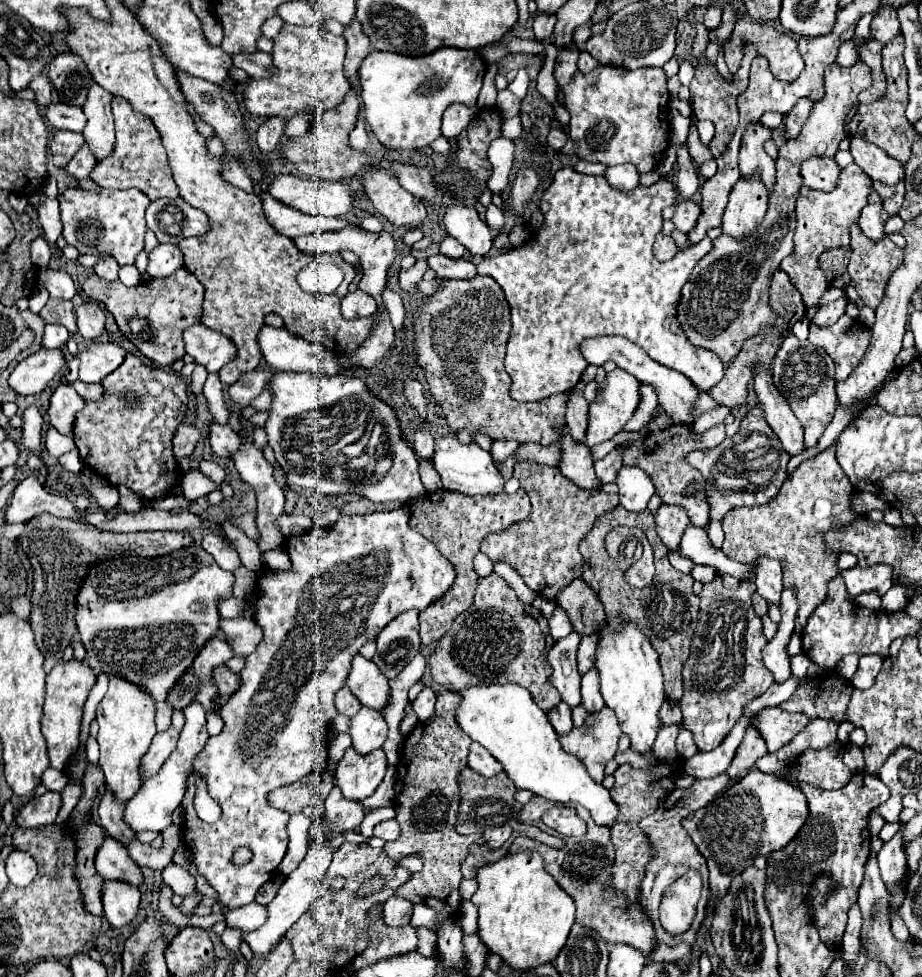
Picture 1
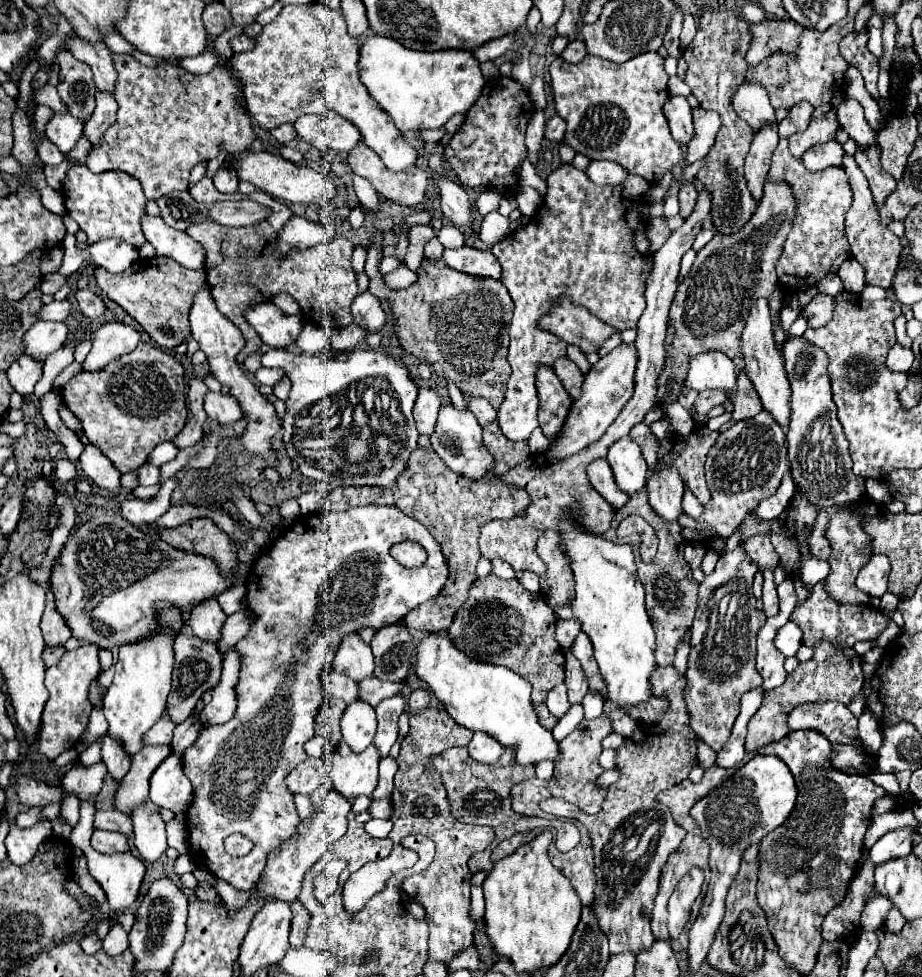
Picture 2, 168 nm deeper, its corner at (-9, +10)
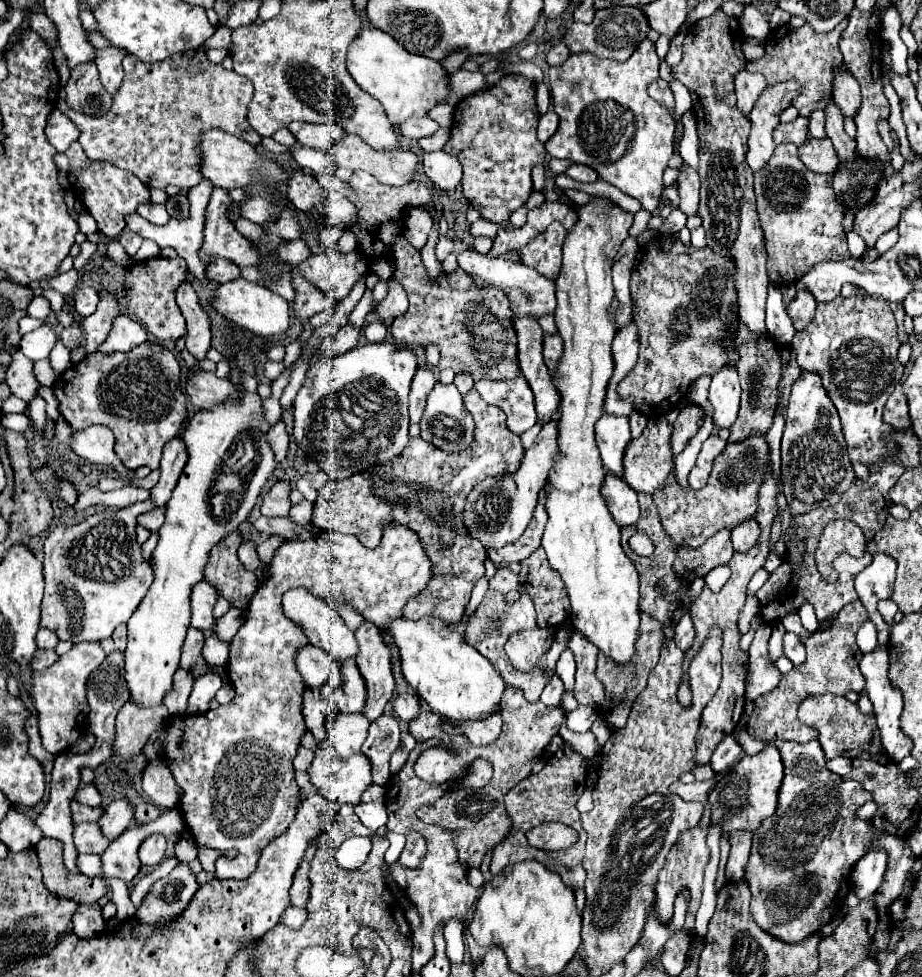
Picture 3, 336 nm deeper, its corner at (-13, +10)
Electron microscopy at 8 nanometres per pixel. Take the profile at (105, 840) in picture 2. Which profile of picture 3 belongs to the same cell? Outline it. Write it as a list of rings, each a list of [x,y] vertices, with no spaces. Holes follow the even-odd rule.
[[[77,823],[73,827],[73,843],[77,853],[101,855],[109,847],[105,837],[101,837],[101,829],[97,823]]]

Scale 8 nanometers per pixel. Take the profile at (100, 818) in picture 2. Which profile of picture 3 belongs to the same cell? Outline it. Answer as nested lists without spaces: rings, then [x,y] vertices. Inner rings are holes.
[[[71,801],[71,819],[73,823],[83,823],[83,821],[97,821],[101,817],[103,809],[91,809],[87,805],[81,805],[79,801]]]

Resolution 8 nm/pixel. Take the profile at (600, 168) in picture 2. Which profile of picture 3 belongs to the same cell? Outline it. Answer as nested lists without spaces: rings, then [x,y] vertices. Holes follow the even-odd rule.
[[[577,163],[569,165],[565,169],[565,175],[575,179],[575,181],[579,181],[579,183],[595,183],[599,179],[597,173],[593,173],[593,169],[589,169],[587,165],[577,165]]]

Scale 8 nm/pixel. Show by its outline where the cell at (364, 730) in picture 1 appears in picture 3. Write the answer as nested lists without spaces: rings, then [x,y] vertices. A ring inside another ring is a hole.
[[[333,713],[327,721],[327,739],[339,757],[347,759],[357,753],[367,739],[369,721],[361,717],[361,713]]]

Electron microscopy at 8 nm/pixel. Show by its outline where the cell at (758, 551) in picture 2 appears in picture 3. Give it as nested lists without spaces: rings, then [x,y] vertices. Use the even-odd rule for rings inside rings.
[[[747,519],[747,521],[739,523],[731,531],[733,549],[735,551],[745,551],[745,549],[753,547],[753,541],[757,541],[757,533],[759,533],[759,525],[755,523],[755,519]]]

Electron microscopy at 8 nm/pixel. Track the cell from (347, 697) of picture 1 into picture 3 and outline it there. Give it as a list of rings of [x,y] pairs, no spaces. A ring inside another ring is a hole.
[[[311,643],[301,647],[295,655],[295,665],[309,687],[321,687],[325,683],[333,687],[341,685],[339,667],[321,647],[315,647]]]

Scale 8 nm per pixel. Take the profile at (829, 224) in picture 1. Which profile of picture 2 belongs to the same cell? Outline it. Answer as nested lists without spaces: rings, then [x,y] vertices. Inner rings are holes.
[[[779,139],[779,145],[771,159],[769,179],[785,179],[793,187],[793,195],[797,199],[797,217],[795,227],[785,241],[785,249],[777,261],[779,281],[785,285],[797,287],[813,287],[829,273],[837,273],[841,263],[851,257],[849,239],[845,233],[845,213],[853,201],[853,189],[849,185],[849,177],[845,169],[831,167],[825,171],[811,173],[805,165],[789,153],[787,139]]]

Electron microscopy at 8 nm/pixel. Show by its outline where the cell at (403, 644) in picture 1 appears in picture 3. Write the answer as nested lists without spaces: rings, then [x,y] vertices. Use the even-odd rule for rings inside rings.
[[[365,621],[359,629],[355,629],[355,639],[359,645],[357,669],[361,671],[367,689],[367,699],[361,713],[369,721],[375,721],[383,715],[395,689],[391,675],[391,653],[383,633],[371,621]]]

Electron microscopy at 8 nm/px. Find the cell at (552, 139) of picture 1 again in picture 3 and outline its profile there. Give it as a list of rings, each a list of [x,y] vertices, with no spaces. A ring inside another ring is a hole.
[[[549,111],[549,113],[541,115],[541,119],[539,119],[539,127],[537,127],[537,139],[539,139],[541,143],[549,141],[549,137],[557,131],[557,125],[559,125],[559,117],[557,117],[557,113]]]

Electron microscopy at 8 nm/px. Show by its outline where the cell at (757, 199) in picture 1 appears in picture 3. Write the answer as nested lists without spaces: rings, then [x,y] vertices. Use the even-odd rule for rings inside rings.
[[[781,81],[767,87],[761,97],[755,101],[751,119],[751,135],[749,135],[749,151],[747,163],[753,171],[761,169],[773,155],[775,143],[771,139],[773,129],[779,125],[779,115],[791,105],[795,97],[801,95],[801,85],[797,81]]]

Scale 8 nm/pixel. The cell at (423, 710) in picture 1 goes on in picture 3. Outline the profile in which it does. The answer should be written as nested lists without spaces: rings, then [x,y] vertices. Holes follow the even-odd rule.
[[[399,693],[393,701],[393,715],[401,721],[413,721],[419,715],[419,701],[411,693]]]

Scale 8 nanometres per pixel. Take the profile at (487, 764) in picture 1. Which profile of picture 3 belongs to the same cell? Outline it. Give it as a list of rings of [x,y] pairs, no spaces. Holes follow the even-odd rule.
[[[493,713],[471,725],[463,725],[461,731],[473,745],[491,745],[501,735],[501,715]]]

